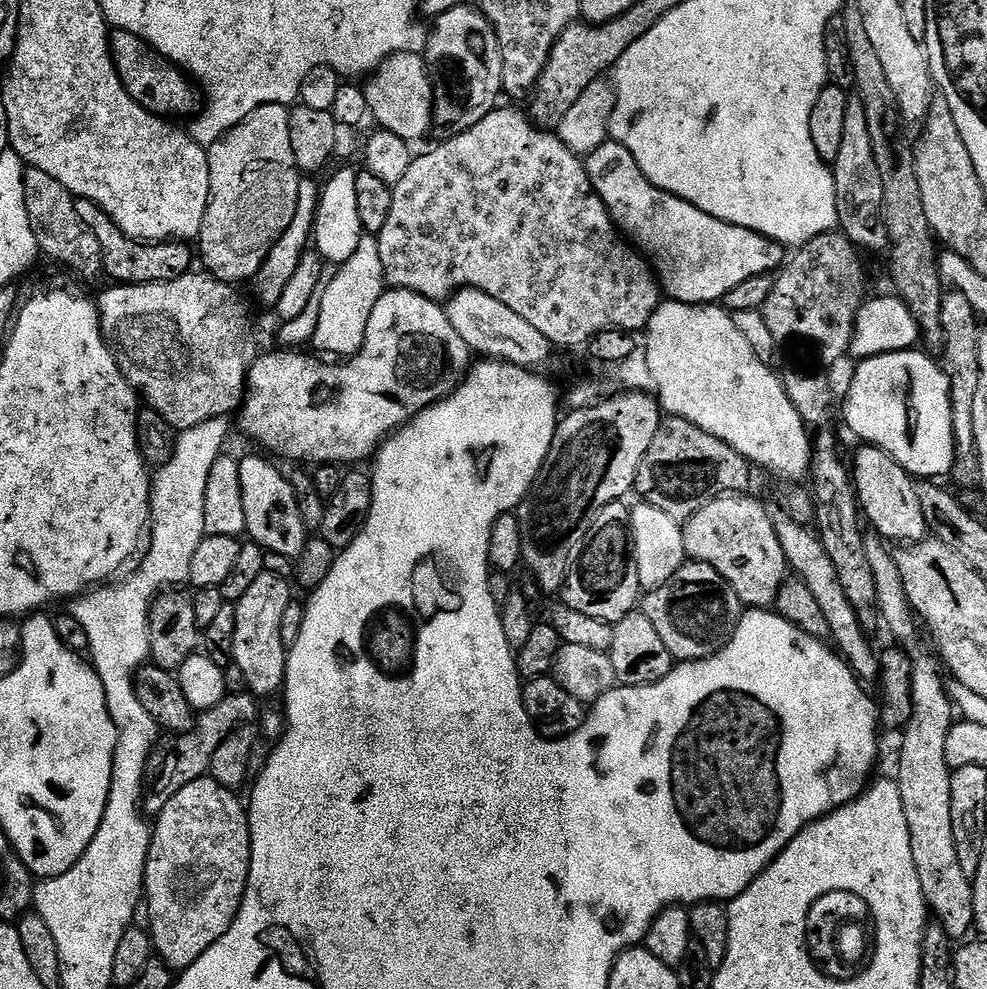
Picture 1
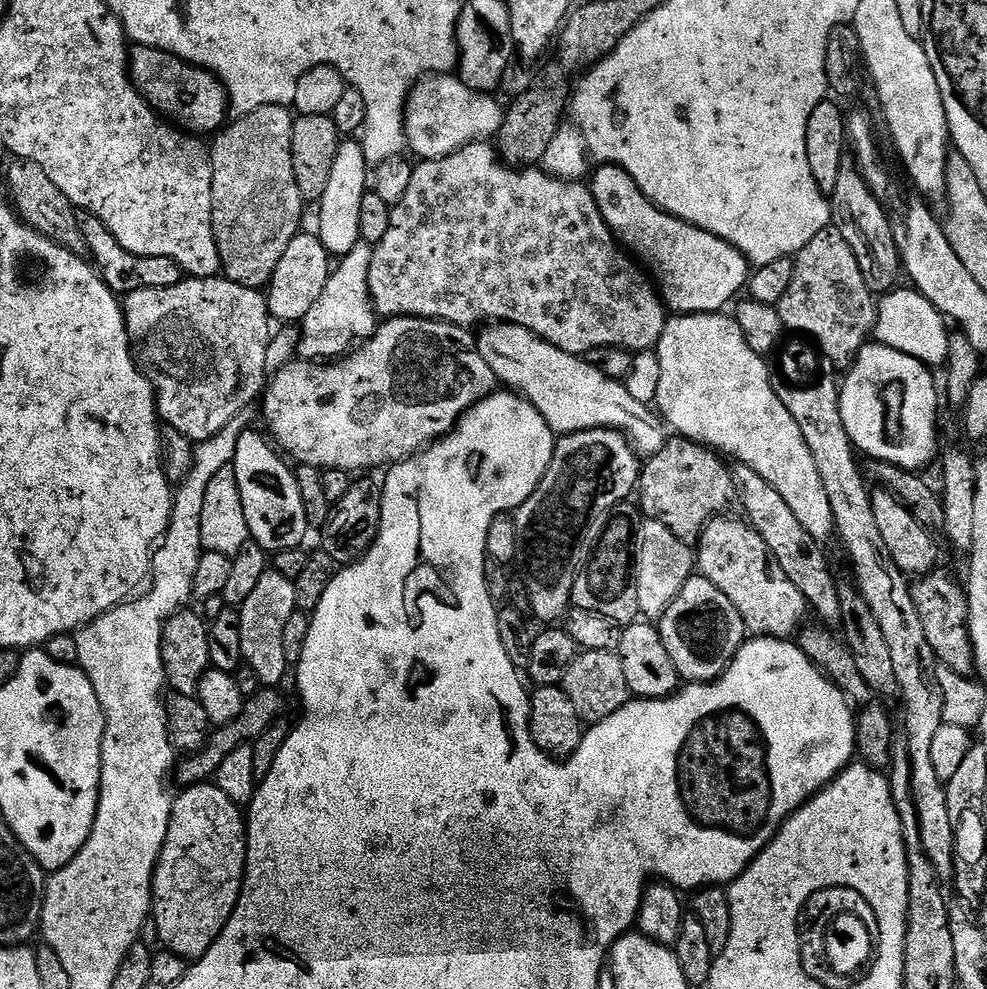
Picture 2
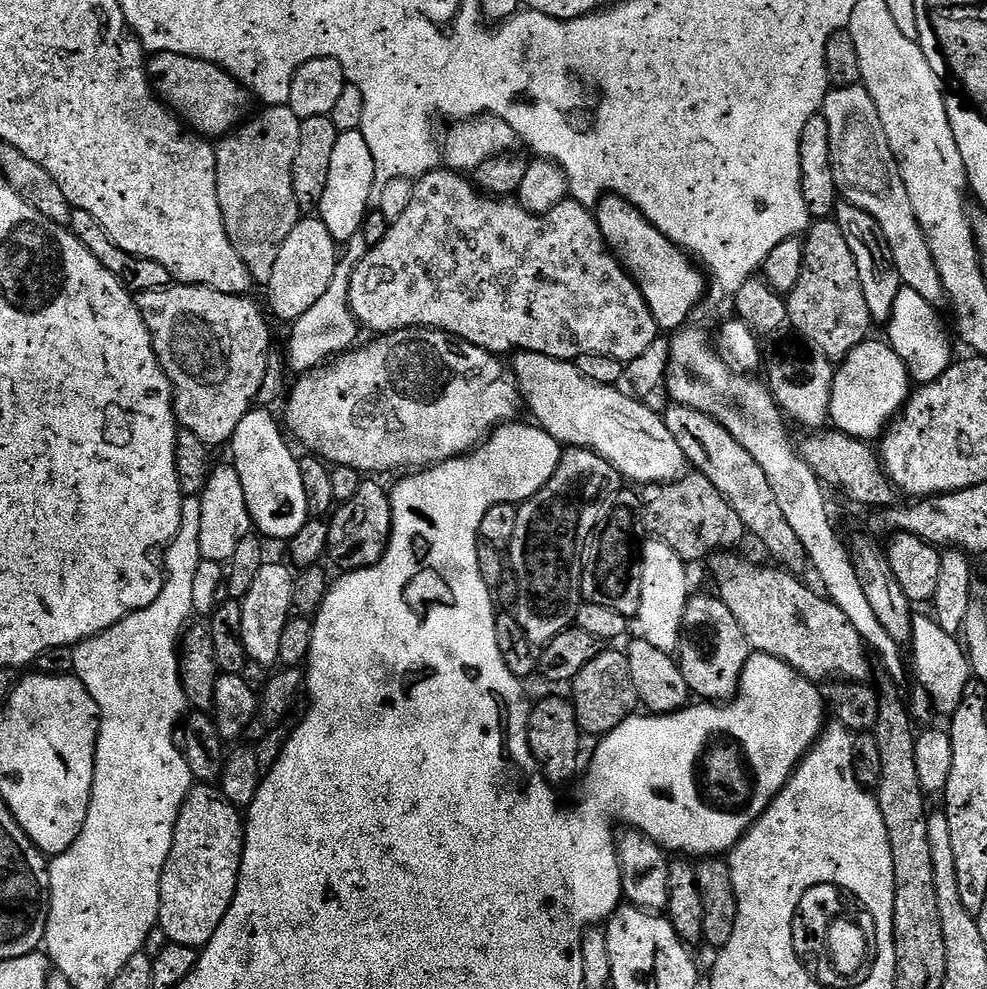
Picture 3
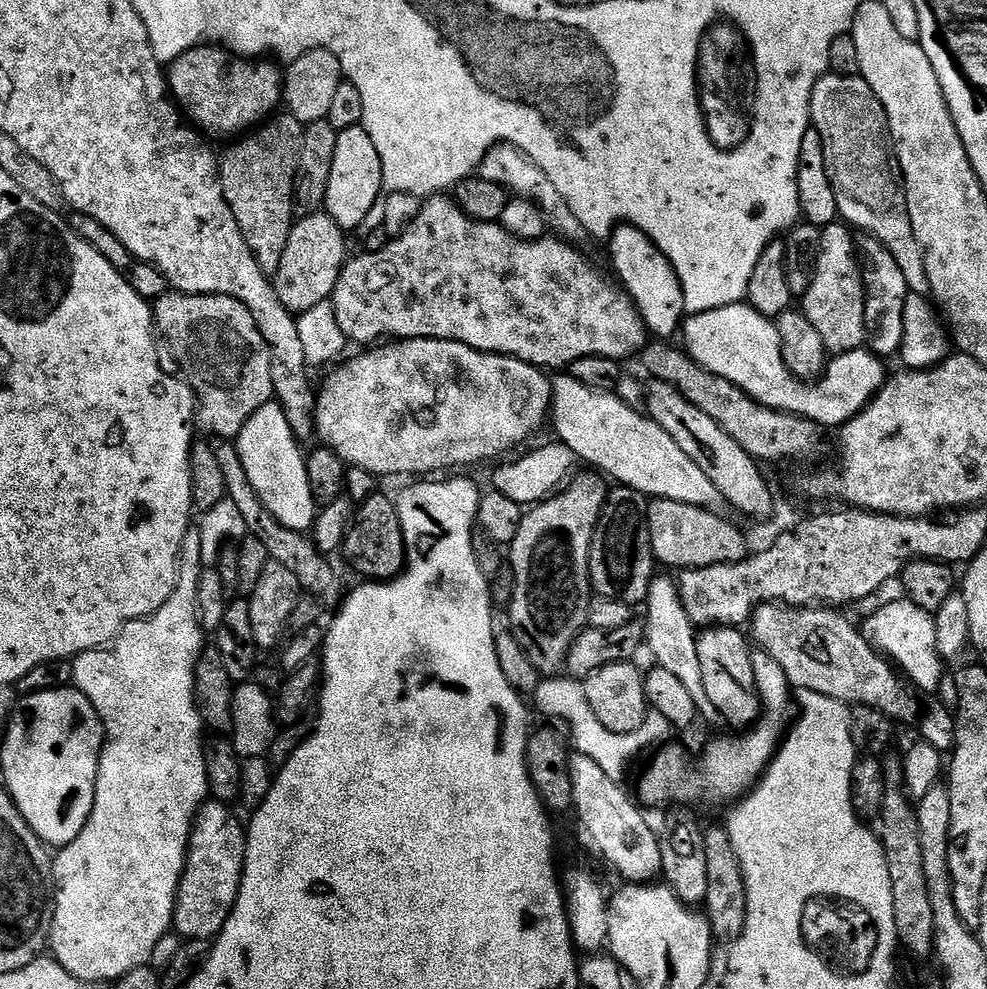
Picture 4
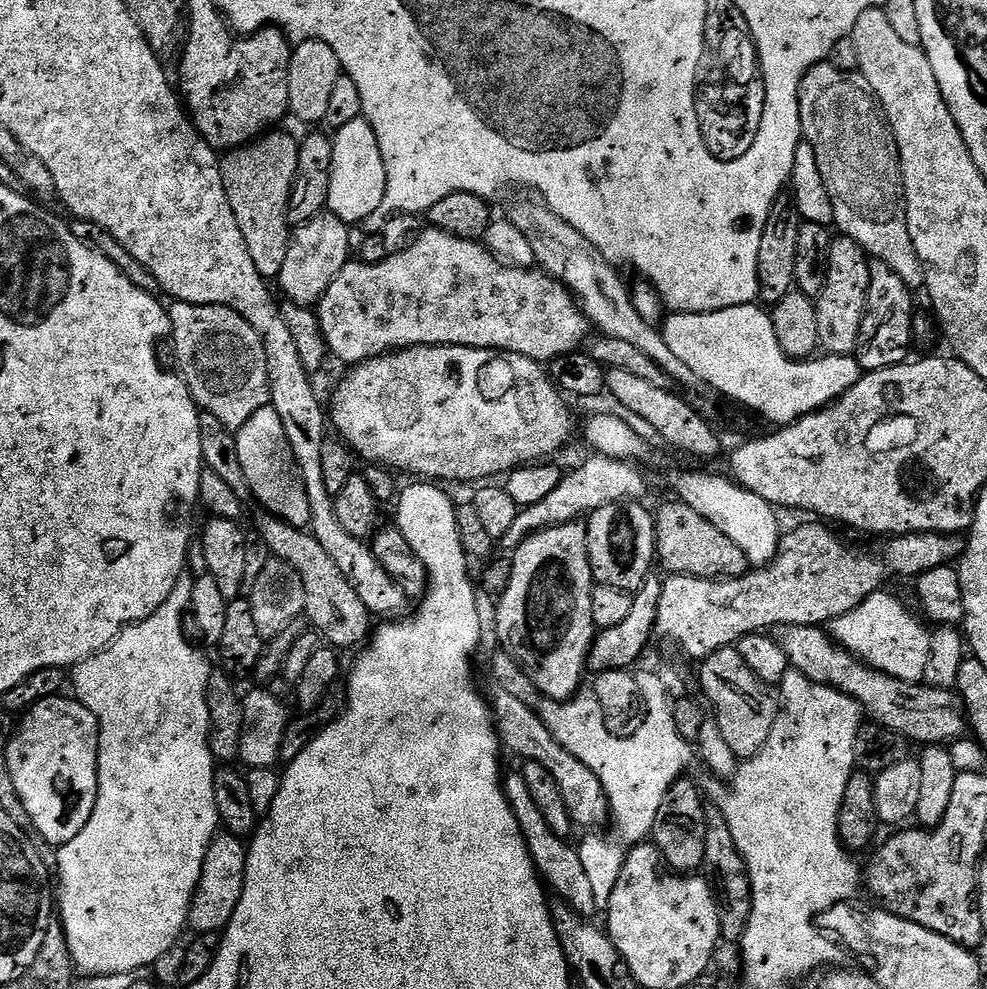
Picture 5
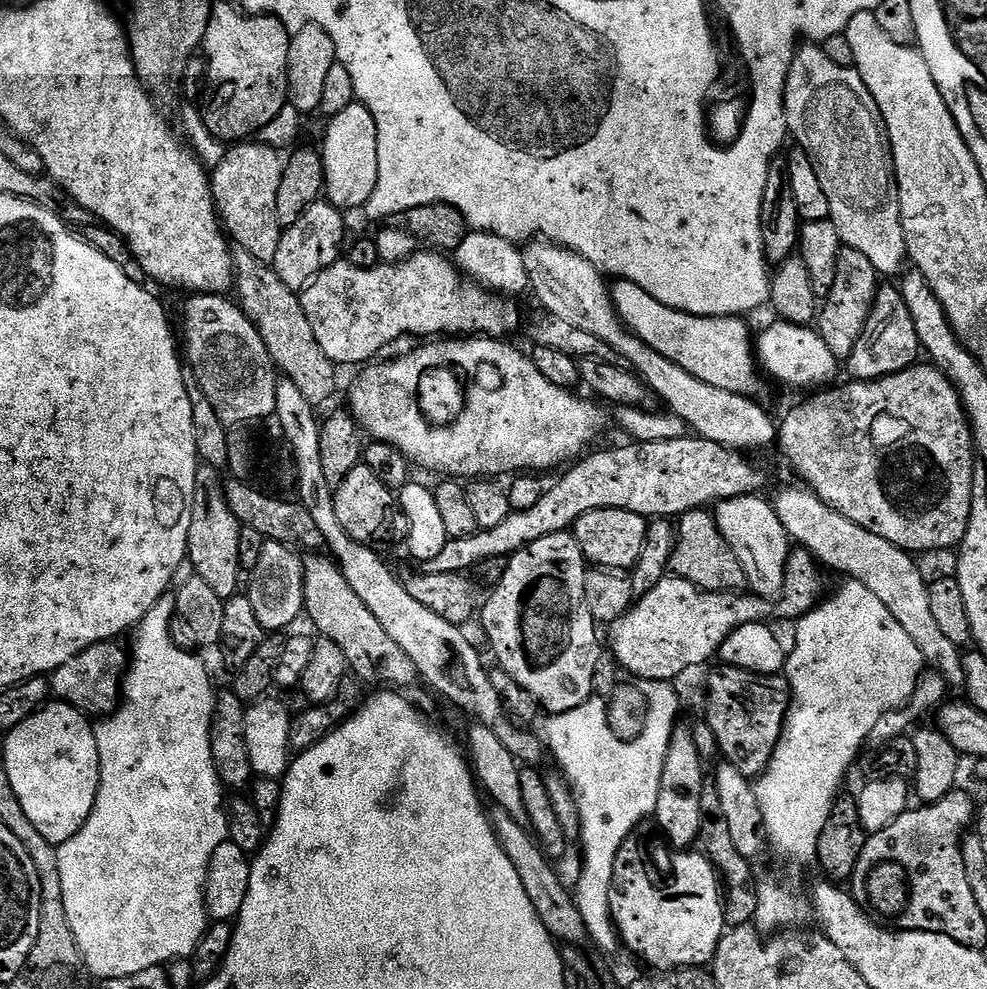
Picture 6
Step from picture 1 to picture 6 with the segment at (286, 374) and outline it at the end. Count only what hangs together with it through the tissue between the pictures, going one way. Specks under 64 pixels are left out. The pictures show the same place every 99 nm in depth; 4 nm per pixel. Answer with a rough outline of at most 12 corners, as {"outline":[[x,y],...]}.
{"outline":[[500,338],[365,367],[350,411],[444,478],[571,465],[608,420]]}

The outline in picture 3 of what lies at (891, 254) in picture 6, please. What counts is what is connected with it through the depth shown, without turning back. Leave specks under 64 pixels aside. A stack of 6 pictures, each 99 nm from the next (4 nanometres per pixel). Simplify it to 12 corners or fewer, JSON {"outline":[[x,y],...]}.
{"outline":[[863,83],[833,87],[837,193],[882,226],[905,288],[946,293]]}

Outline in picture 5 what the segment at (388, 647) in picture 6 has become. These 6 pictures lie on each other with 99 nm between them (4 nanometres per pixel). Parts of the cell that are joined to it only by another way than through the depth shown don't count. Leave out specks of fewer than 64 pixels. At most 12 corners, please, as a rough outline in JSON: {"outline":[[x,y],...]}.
{"outline":[[271,514],[256,520],[275,559],[294,566],[304,616],[337,650],[374,620],[322,542]]}

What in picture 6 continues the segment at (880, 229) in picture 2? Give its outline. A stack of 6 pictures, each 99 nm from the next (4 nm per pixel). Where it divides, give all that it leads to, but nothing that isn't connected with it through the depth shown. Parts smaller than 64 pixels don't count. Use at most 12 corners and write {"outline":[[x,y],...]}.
{"outline":[[899,287],[876,293],[846,361],[851,379],[893,376],[921,359]]}

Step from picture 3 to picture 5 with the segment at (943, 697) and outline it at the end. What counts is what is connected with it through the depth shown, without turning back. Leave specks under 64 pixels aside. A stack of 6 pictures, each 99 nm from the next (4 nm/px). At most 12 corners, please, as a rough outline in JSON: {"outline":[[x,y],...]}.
{"outline":[[881,590],[833,620],[845,652],[918,684],[929,629]]}

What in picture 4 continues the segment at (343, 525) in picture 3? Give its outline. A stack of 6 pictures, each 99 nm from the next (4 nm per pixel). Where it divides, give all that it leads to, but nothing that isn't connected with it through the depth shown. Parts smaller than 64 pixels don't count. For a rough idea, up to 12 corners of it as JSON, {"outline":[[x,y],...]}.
{"outline":[[377,494],[342,545],[354,571],[395,580],[406,559],[400,509]]}

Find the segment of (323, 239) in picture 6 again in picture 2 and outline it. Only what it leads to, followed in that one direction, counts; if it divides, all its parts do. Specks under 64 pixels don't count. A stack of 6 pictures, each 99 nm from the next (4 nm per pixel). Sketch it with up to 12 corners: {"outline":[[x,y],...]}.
{"outline":[[319,235],[286,246],[266,289],[268,315],[303,322],[334,264]]}

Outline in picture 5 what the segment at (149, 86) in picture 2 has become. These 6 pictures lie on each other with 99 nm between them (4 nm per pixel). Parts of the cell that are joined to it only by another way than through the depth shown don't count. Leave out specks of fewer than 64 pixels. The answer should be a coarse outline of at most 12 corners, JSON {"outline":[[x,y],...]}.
{"outline":[[196,16],[183,107],[211,148],[252,143],[289,111],[294,48],[275,26]]}

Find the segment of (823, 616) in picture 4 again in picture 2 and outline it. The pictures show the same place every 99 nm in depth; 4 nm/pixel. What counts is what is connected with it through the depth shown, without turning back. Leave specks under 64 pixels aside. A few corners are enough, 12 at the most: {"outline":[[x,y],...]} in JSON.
{"outline":[[711,520],[699,575],[749,633],[795,637],[810,612],[751,524]]}

